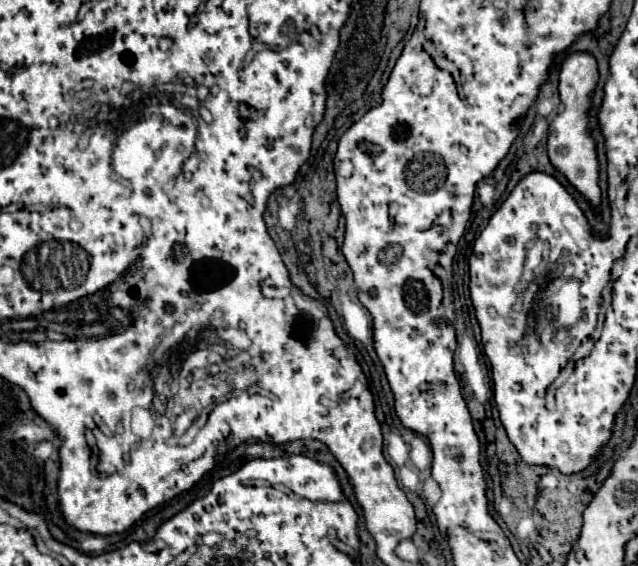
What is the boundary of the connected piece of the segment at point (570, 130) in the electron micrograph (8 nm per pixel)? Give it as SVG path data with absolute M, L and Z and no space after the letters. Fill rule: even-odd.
M573 52L569 54L559 68L559 96L563 102L563 112L559 112L549 124L547 136L547 152L557 170L561 170L567 180L593 204L599 204L599 162L595 154L595 140L589 136L587 110L591 102L591 92L597 84L599 72L597 62L589 52Z

